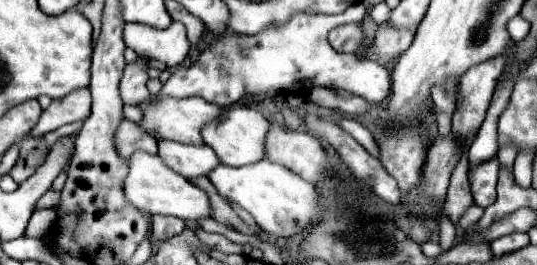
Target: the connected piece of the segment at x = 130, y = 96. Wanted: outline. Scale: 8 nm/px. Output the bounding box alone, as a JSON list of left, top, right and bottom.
[120,58,150,104]

